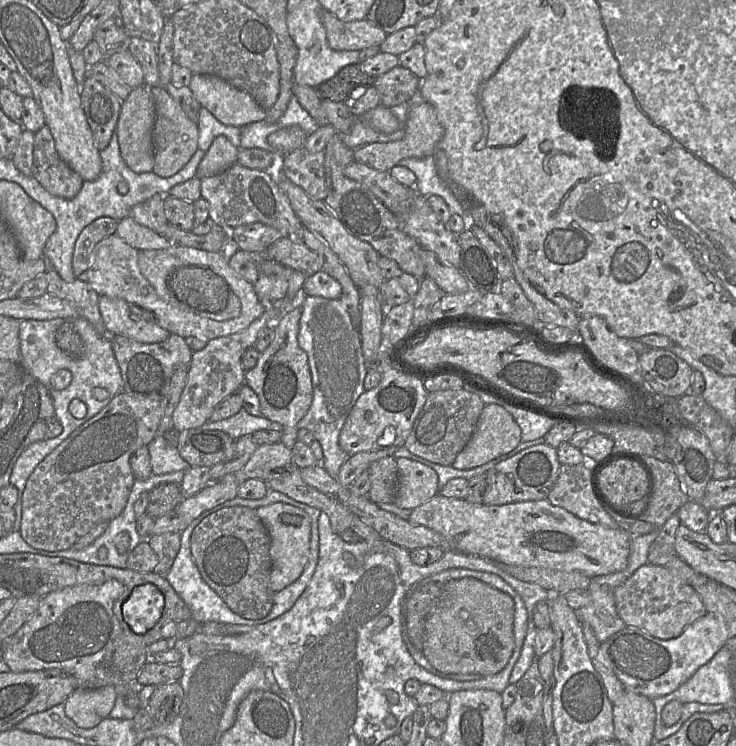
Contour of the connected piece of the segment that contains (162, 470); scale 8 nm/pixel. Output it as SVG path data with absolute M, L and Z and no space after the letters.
M156 435L147 448L153 475L186 471L190 467L181 457L174 441L169 440L169 435Z

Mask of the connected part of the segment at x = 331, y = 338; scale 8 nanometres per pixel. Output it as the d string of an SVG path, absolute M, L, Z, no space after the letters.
M302 296L298 343L308 355L313 400L297 427L313 433L323 449L321 465L337 479L340 468L349 457L339 444L340 433L357 399L366 391L364 379L368 365L362 352L361 336L340 299Z

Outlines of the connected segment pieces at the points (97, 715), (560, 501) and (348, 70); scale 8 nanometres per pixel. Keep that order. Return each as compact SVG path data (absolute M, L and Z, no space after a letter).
M116 688L76 689L64 702L65 714L78 727L90 729L108 718L117 699Z
M585 461L580 465L561 465L558 478L546 499L582 520L618 529L618 524L595 493L589 463L591 462Z
M358 64L342 68L334 77L321 83L316 91L322 100L345 103L354 93L363 86L374 85L375 78L362 71Z

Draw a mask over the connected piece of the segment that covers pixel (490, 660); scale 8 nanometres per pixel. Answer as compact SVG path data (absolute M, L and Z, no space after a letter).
M463 578L459 580L450 581L444 584L442 594L439 597L439 601L433 611L429 614L425 622L425 631L424 631L424 644L422 650L418 650L408 636L408 631L406 632L406 628L404 625L404 618L403 618L403 641L408 649L408 652L414 659L414 661L422 668L427 670L432 674L436 674L439 677L444 677L445 675L463 675L463 674L471 674L471 675L479 675L482 677L490 676L501 672L507 663L509 662L512 653L515 647L515 640L514 640L514 614L515 614L515 603L511 596L508 594L489 586L486 583L483 583L477 579L473 578Z

